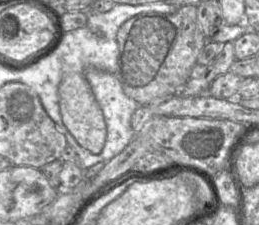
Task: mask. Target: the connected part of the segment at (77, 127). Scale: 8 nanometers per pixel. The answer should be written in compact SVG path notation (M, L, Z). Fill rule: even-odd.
M65 73L58 87L62 121L77 143L92 154L99 154L106 142L107 128L102 110L83 73Z

